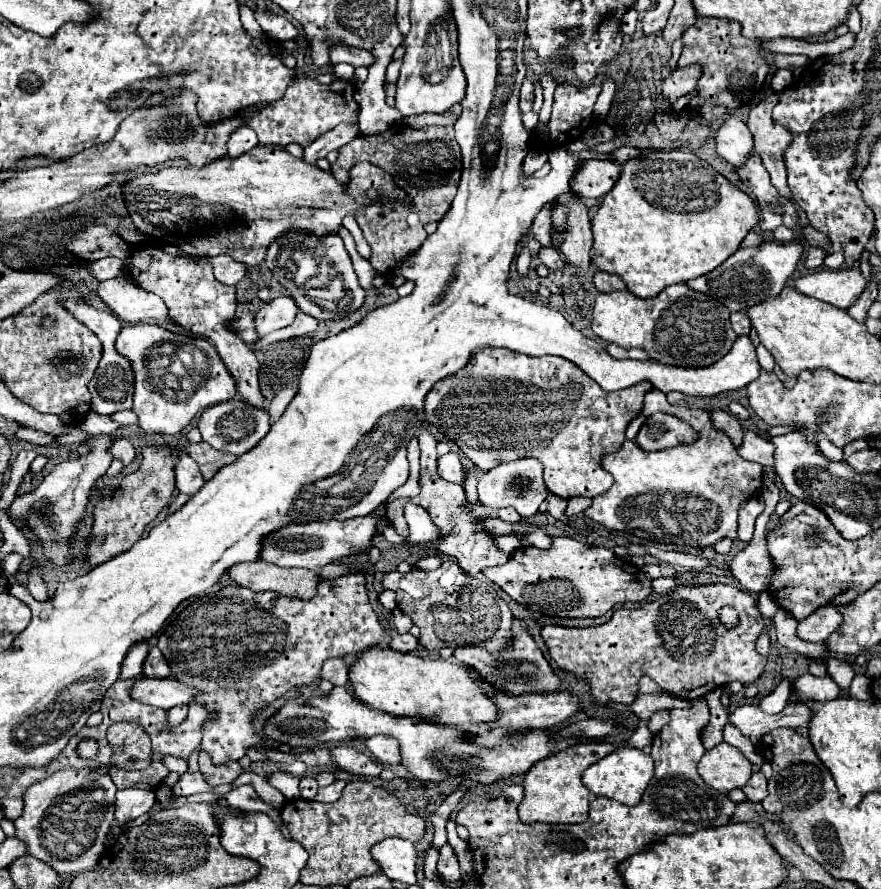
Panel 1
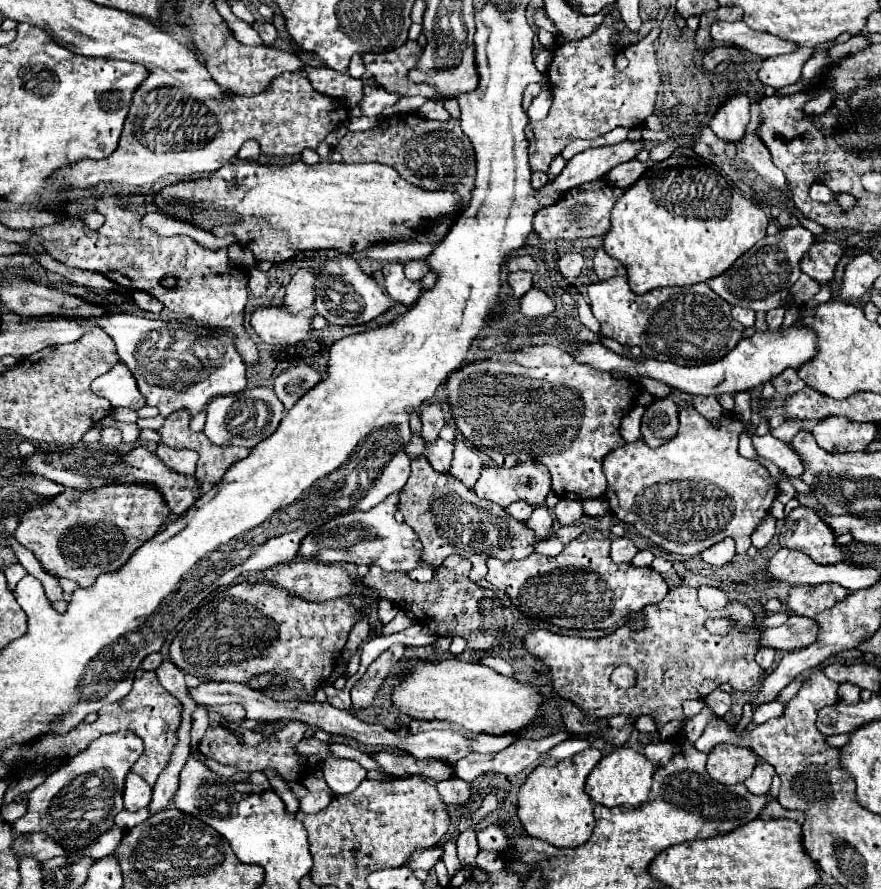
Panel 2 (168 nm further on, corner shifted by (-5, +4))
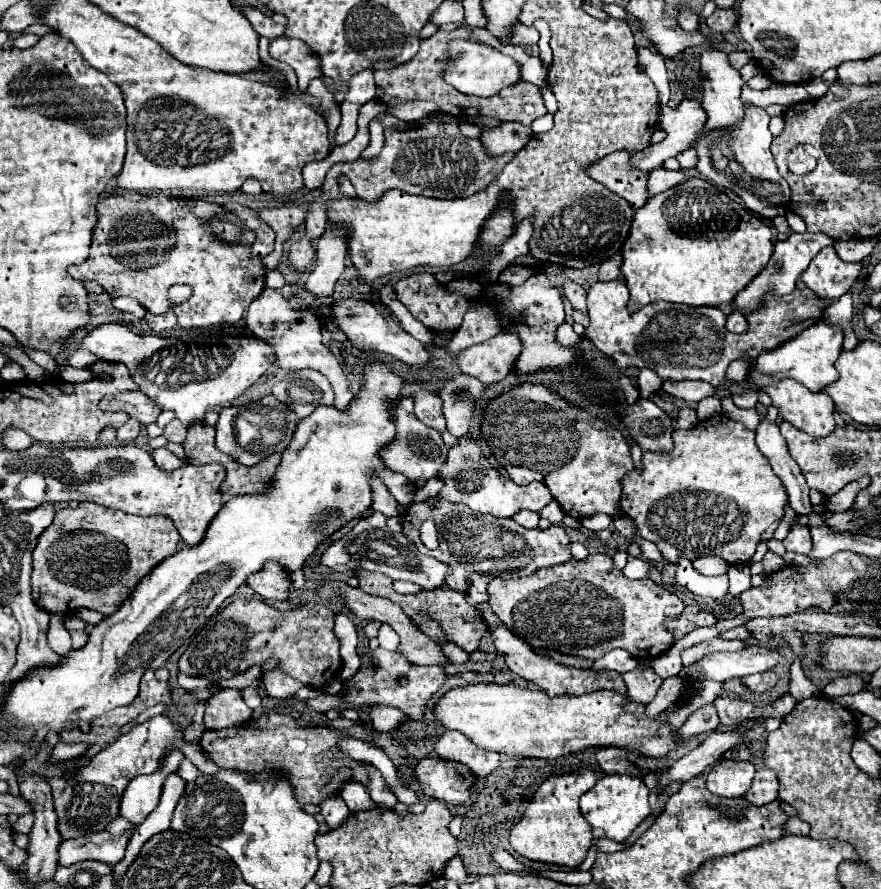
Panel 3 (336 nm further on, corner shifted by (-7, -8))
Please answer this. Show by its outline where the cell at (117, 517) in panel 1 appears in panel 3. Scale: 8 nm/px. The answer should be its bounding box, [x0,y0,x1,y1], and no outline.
[33,501,181,615]

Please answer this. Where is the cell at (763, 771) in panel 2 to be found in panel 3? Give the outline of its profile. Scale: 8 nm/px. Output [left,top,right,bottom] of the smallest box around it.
[745,769,779,805]

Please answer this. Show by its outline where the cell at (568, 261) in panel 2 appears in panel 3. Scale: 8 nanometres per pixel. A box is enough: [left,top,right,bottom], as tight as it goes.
[563,281,587,313]

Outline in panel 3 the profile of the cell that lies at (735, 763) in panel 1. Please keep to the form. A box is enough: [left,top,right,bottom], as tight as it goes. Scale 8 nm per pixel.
[707,761,755,797]

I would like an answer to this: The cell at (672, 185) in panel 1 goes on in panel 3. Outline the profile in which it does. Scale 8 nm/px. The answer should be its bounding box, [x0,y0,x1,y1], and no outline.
[621,179,773,311]

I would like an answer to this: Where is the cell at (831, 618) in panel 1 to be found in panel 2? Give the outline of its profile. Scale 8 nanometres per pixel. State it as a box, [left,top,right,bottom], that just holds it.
[761,615,819,651]

